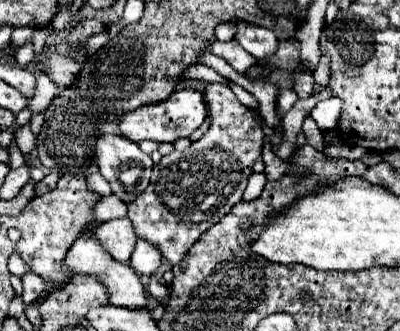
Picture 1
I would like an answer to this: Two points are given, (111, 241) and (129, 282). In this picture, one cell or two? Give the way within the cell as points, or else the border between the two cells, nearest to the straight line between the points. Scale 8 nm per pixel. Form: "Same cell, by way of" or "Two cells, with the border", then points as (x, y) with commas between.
Two cells, with the border (95, 230), (98, 241), (112, 255), (113, 260), (128, 264)

